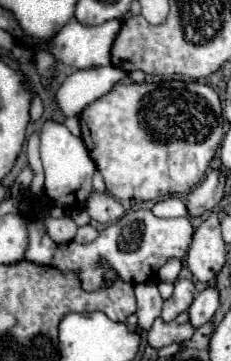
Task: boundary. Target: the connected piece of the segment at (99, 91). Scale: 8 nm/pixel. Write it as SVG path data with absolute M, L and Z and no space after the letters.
M114 65L74 71L56 91L56 103L66 117L78 117L86 105L106 95L112 85L116 85L124 77L126 71Z

